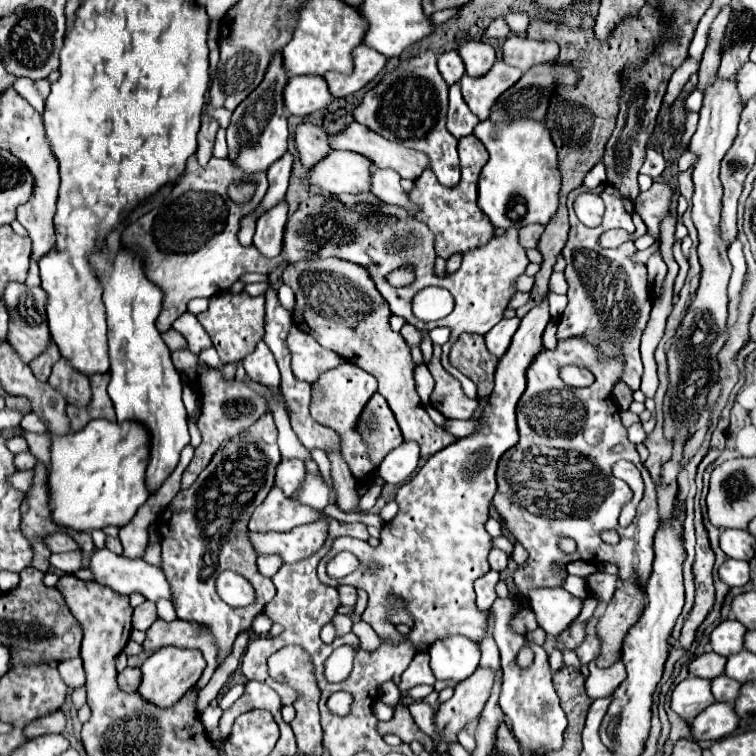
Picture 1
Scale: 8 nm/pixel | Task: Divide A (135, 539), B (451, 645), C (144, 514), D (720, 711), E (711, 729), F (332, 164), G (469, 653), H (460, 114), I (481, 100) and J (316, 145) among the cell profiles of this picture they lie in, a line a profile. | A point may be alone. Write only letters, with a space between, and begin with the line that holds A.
A C
B G
D E
F
H
I
J

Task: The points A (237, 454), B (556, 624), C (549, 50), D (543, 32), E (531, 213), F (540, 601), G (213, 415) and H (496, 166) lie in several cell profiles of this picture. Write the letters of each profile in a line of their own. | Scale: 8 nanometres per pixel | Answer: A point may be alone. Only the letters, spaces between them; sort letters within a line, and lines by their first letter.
A
B F
C
D
E H
G

